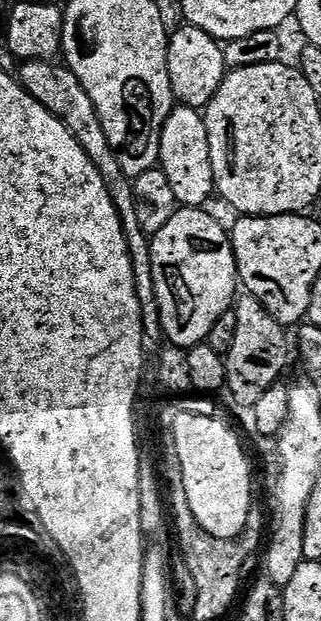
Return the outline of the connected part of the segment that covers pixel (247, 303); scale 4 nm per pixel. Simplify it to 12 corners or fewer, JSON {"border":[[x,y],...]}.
{"border":[[252,295],[234,304],[226,390],[254,405],[284,378],[287,344]]}

